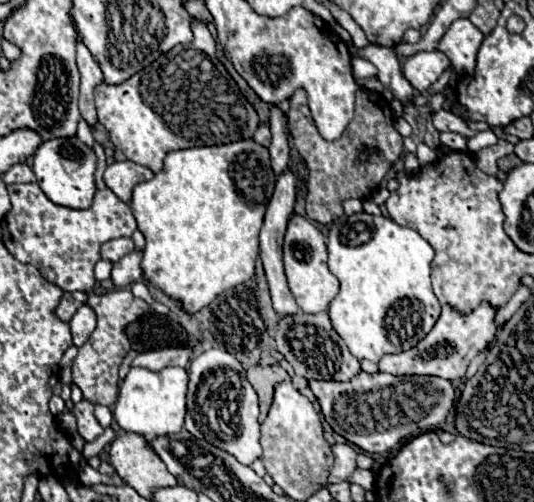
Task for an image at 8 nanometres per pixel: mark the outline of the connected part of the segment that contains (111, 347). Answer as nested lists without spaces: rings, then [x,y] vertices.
[[[117,290],[117,292],[107,292],[107,294],[89,292],[87,296],[89,296],[87,304],[97,314],[97,328],[93,330],[91,338],[79,348],[79,354],[73,362],[73,384],[81,388],[83,398],[89,400],[91,404],[111,406],[117,400],[119,364],[125,358],[125,354],[131,350],[131,344],[125,334],[125,326],[135,322],[141,314],[145,314],[149,306],[141,298],[135,298],[129,290]]]

